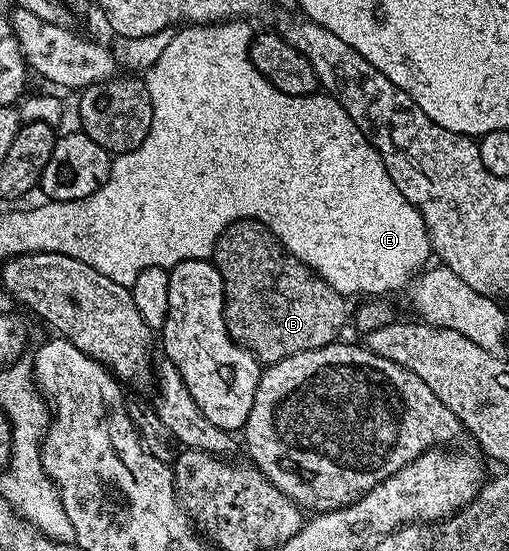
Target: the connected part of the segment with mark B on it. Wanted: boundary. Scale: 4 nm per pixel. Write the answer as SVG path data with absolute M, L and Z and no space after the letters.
M239 220L235 224L230 224L227 229L219 236L219 241L215 244L215 255L213 263L216 270L221 274L223 279L223 317L227 323L227 329L235 343L247 348L258 358L260 365L270 366L281 362L285 358L289 358L298 352L308 352L309 350L317 350L324 348L330 344L336 343L340 339L339 336L343 332L343 327L349 324L349 312L347 316L347 304L349 304L348 297L342 296L337 290L333 290L333 286L329 286L329 282L321 279L312 268L305 266L305 262L301 262L284 248L283 244L269 229L258 220Z

